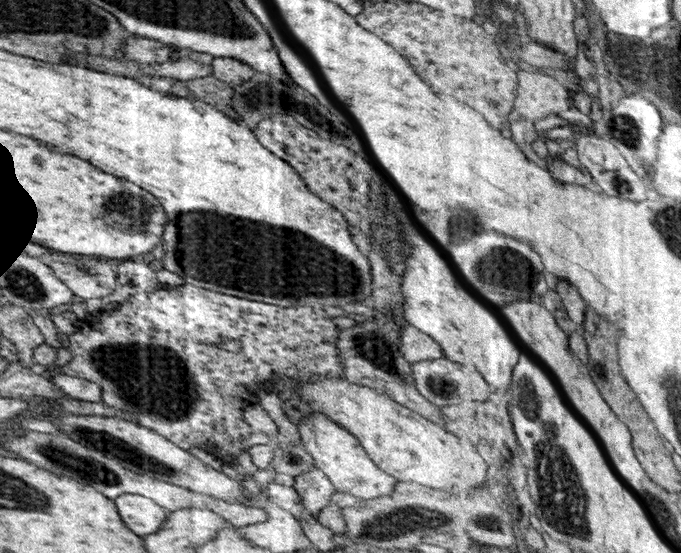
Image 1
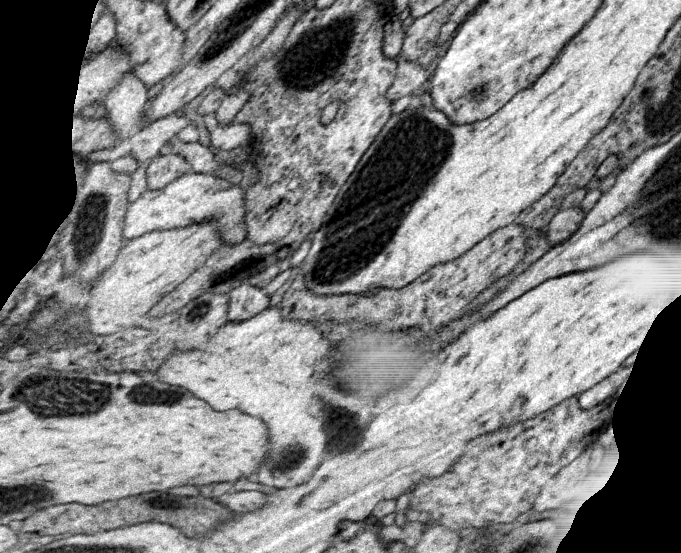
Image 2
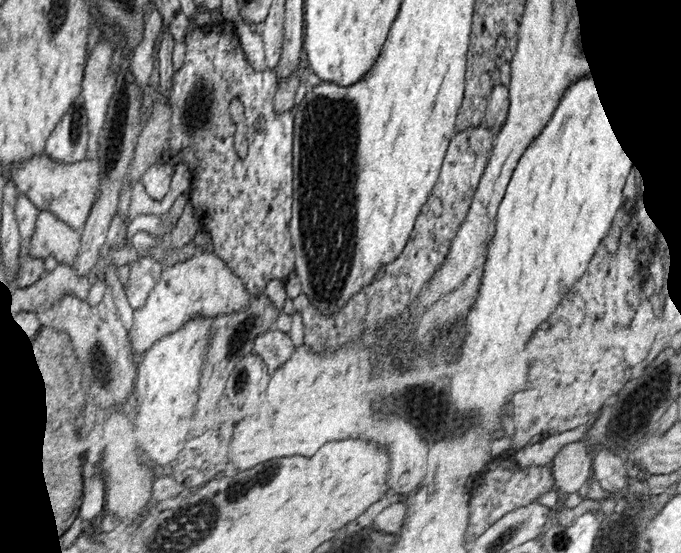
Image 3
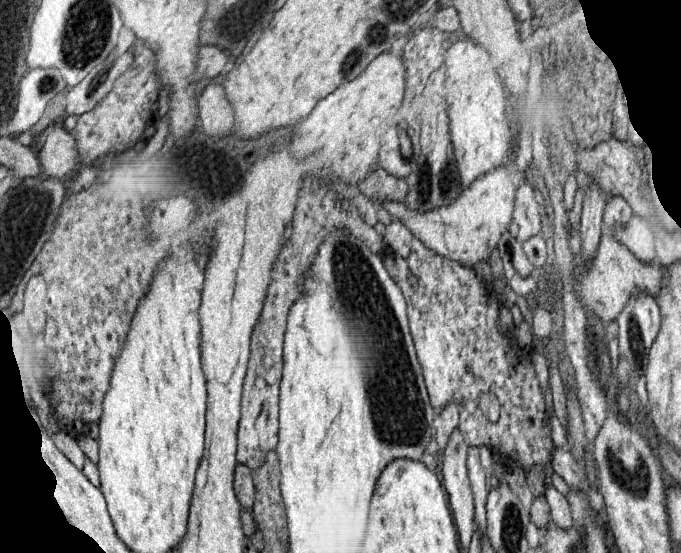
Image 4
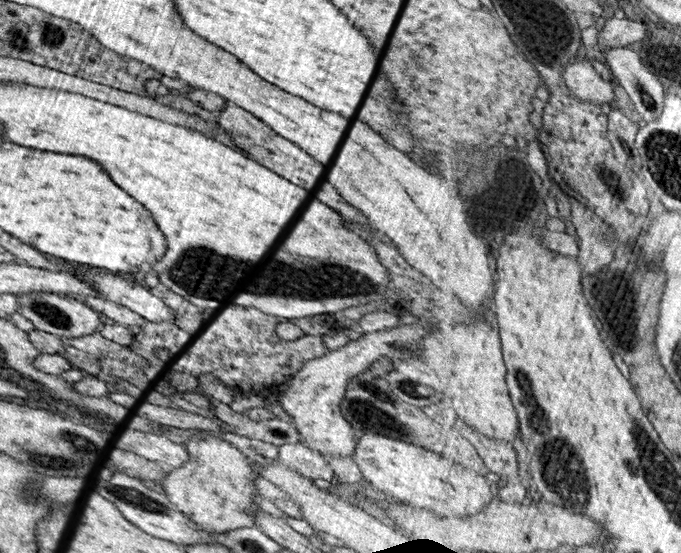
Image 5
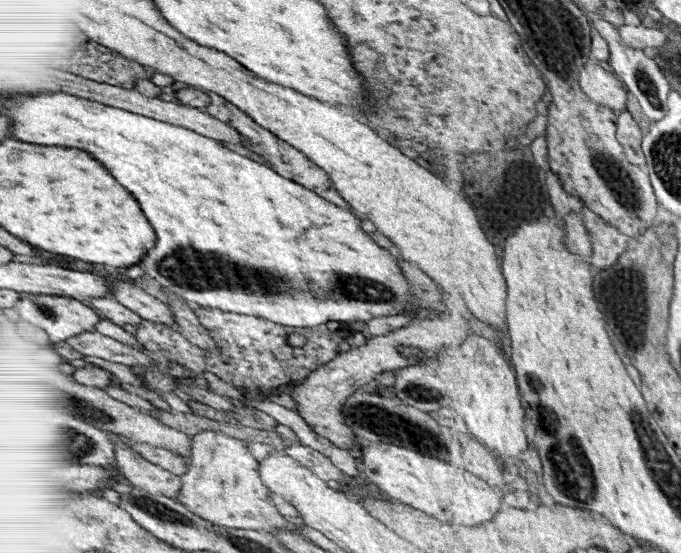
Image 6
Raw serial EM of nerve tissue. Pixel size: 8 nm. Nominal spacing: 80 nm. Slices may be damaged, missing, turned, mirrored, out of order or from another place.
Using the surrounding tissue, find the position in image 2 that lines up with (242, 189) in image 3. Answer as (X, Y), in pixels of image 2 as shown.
(306, 150)

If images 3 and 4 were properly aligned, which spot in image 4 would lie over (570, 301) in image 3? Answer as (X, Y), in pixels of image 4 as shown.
(114, 320)

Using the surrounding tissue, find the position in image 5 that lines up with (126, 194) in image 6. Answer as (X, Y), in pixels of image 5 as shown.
(136, 200)

